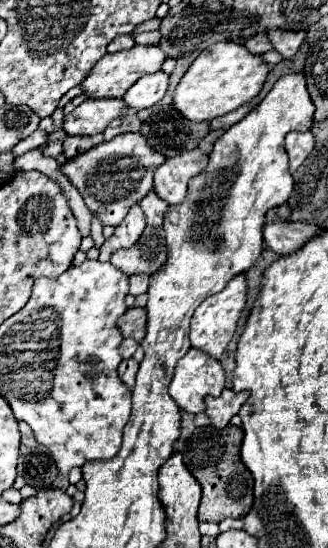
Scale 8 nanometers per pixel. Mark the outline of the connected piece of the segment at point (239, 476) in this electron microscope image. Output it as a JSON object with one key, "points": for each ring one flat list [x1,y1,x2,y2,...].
{"points":[[227,425,223,429,201,427,197,429,183,447,183,463,203,489,199,505,199,521,221,523,227,517,243,519,253,505,253,477,243,465,239,449,243,443,243,429]]}

